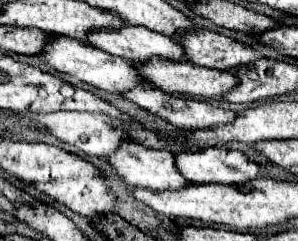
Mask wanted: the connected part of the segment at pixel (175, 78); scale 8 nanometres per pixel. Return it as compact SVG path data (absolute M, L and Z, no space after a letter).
M150 57L146 61L130 61L130 65L136 69L136 73L150 81L152 85L158 85L158 89L174 95L192 95L192 97L208 97L208 99L220 99L222 93L230 91L232 85L238 83L238 77L232 71L220 71L220 69L208 69L190 65L186 61L170 61L166 57Z

